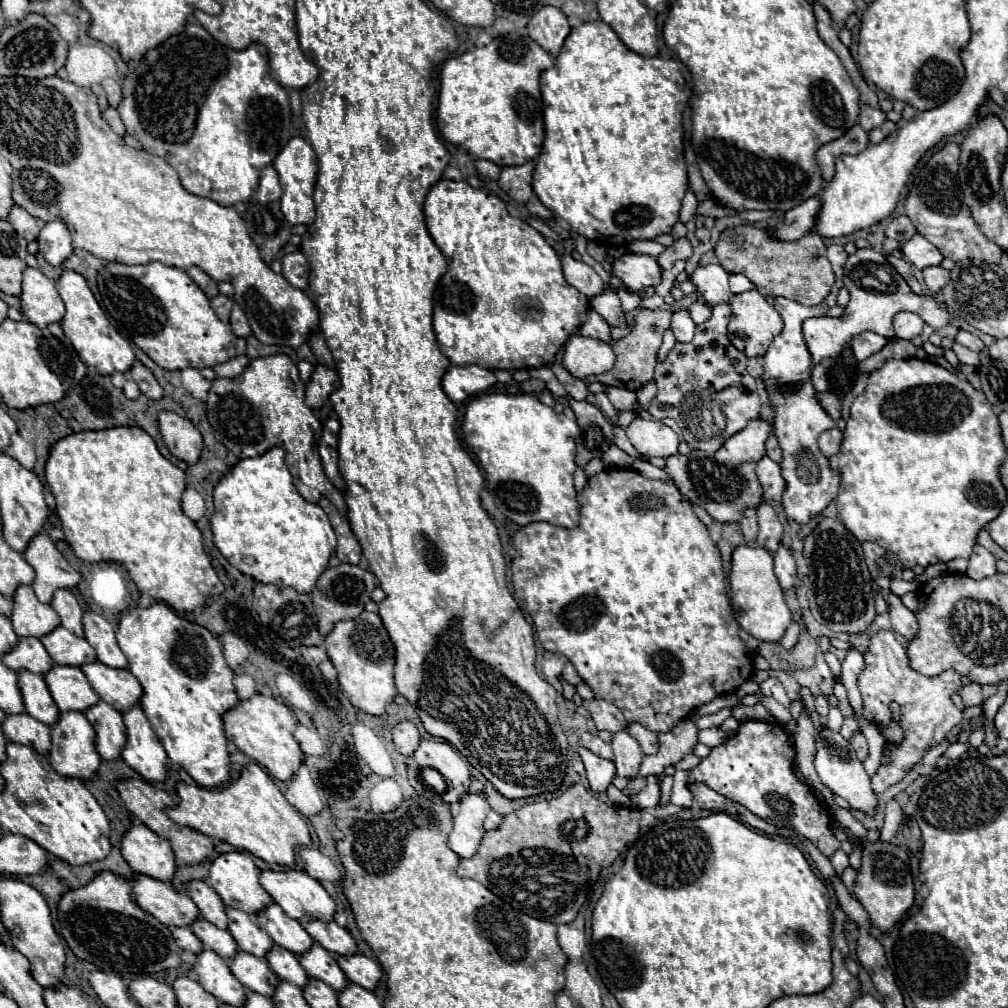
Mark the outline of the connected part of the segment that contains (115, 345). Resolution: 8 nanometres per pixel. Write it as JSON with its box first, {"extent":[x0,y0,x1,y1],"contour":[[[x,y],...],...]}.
{"extent":[57,269,135,375],"contour":[[[65,269],[57,281],[57,289],[59,289],[59,295],[61,295],[65,309],[67,309],[65,317],[61,321],[63,333],[71,341],[73,349],[79,353],[83,363],[89,367],[95,367],[99,375],[111,375],[115,371],[127,371],[135,361],[135,353],[133,353],[131,345],[109,323],[107,315],[103,313],[95,295],[91,293],[85,277],[71,271],[71,269]]]}

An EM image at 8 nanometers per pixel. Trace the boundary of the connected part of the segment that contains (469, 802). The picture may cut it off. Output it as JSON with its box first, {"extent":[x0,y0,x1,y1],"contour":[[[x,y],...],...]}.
{"extent":[447,795,489,857],"contour":[[[463,795],[461,797],[461,811],[453,817],[453,831],[449,833],[447,845],[459,857],[473,857],[485,833],[483,819],[489,811],[489,803],[483,795]]]}

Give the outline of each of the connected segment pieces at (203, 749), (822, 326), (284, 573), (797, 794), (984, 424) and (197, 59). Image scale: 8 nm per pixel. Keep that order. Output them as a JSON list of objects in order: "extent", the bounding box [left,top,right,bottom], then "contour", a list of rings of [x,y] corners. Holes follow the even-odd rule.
[{"extent":[117,603,239,787],"contour":[[[153,603],[153,605],[147,607],[147,609],[133,607],[133,609],[121,613],[119,627],[117,627],[117,643],[119,643],[123,655],[125,655],[127,661],[129,661],[129,671],[139,679],[139,683],[141,683],[141,687],[143,687],[143,695],[141,695],[141,699],[139,699],[139,705],[141,705],[141,709],[145,711],[145,715],[147,715],[147,719],[149,719],[149,723],[151,723],[151,729],[153,729],[153,731],[157,733],[157,737],[161,739],[161,743],[163,743],[165,753],[169,755],[169,759],[171,759],[173,763],[181,765],[181,767],[193,777],[193,781],[195,781],[197,785],[201,785],[201,787],[217,787],[217,785],[225,783],[225,781],[229,779],[229,753],[227,753],[227,747],[225,747],[227,737],[225,737],[225,731],[223,731],[221,715],[223,715],[225,711],[229,711],[231,707],[235,707],[235,705],[239,703],[239,697],[237,697],[235,687],[233,687],[233,675],[235,675],[235,673],[229,669],[229,665],[227,665],[225,659],[223,659],[219,639],[217,639],[209,629],[205,629],[205,627],[201,627],[201,625],[197,625],[197,623],[191,623],[191,621],[187,621],[185,617],[179,617],[169,605],[165,605],[165,603]]]},{"extent":[803,249,949,363],"contour":[[[857,249],[855,255],[849,255],[847,263],[845,263],[847,271],[843,277],[843,283],[847,287],[849,293],[863,293],[857,297],[857,303],[853,305],[847,303],[845,307],[845,315],[839,319],[807,319],[803,323],[803,335],[807,341],[807,347],[811,351],[813,363],[819,363],[823,357],[837,357],[839,355],[839,345],[845,345],[851,337],[865,333],[865,331],[873,331],[877,335],[883,337],[893,337],[893,315],[897,311],[901,311],[905,307],[905,311],[913,311],[917,313],[925,323],[929,323],[935,329],[941,329],[949,323],[949,313],[939,307],[935,303],[933,297],[925,297],[925,295],[915,295],[909,285],[905,283],[905,279],[893,269],[893,265],[887,261],[887,257],[873,249]],[[859,283],[873,283],[873,289],[861,287]]]},{"extent":[213,447,337,593],"contour":[[[281,447],[233,465],[215,485],[213,499],[213,541],[233,567],[259,583],[311,593],[319,575],[327,569],[337,537],[327,513],[319,505],[307,503],[295,489]]]},{"extent":[689,721,839,855],"contour":[[[743,721],[739,731],[733,737],[727,737],[721,745],[711,749],[711,755],[701,759],[701,763],[691,769],[689,781],[699,781],[705,783],[707,787],[711,787],[713,791],[721,793],[723,797],[737,801],[739,805],[747,807],[751,813],[759,815],[765,821],[771,821],[777,827],[791,827],[797,833],[801,833],[803,837],[807,837],[809,841],[813,841],[813,845],[817,845],[817,849],[823,855],[833,855],[839,849],[837,839],[831,833],[831,817],[827,813],[827,807],[811,793],[811,789],[801,783],[795,777],[795,749],[789,743],[787,731],[777,725],[777,723],[767,723],[767,721]]]},{"extent":[831,357,1007,569],"contour":[[[917,357],[899,359],[899,361],[891,359],[891,361],[885,361],[881,369],[877,369],[869,375],[865,391],[851,405],[851,417],[847,419],[847,427],[843,433],[845,433],[845,439],[841,443],[841,449],[839,449],[839,453],[835,453],[831,457],[831,467],[841,471],[837,509],[839,509],[839,519],[843,521],[843,525],[859,541],[871,541],[871,543],[881,545],[887,551],[893,551],[905,569],[927,567],[927,565],[933,565],[939,561],[947,563],[955,557],[969,559],[969,555],[973,553],[973,545],[975,545],[975,537],[977,537],[979,529],[983,529],[989,521],[993,521],[1001,513],[1001,507],[1005,503],[1005,489],[999,481],[999,465],[1007,457],[1007,451],[1005,451],[1005,443],[1001,439],[997,415],[993,413],[987,397],[983,397],[983,391],[977,391],[969,381],[959,379],[957,375],[949,373],[947,369],[939,367],[936,362],[929,359]]]},{"extent":[117,23,291,205],"contour":[[[189,23],[185,27],[183,33],[169,37],[165,43],[161,43],[159,47],[151,49],[141,63],[133,65],[133,73],[125,77],[123,81],[123,105],[117,107],[119,117],[123,119],[127,133],[133,135],[147,153],[163,157],[177,173],[181,179],[181,185],[199,197],[207,197],[217,201],[219,205],[235,205],[239,201],[249,201],[251,195],[257,189],[259,183],[259,171],[267,165],[271,165],[271,161],[277,157],[277,153],[283,149],[283,145],[287,145],[287,141],[291,139],[291,107],[289,107],[289,97],[287,97],[287,89],[283,85],[279,85],[277,81],[271,79],[269,75],[269,63],[267,63],[267,49],[261,43],[251,43],[249,47],[235,51],[229,47],[223,47],[219,41],[215,41],[199,23]]]}]

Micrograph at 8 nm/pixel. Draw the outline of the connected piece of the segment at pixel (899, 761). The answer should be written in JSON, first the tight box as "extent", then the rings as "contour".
{"extent":[857,629,963,793],"contour":[[[881,629],[873,633],[871,645],[865,653],[865,669],[859,673],[859,679],[857,679],[857,687],[861,691],[863,705],[865,705],[863,715],[877,725],[885,725],[891,719],[887,705],[895,701],[901,707],[901,713],[903,713],[901,727],[905,731],[905,739],[897,743],[897,749],[891,753],[893,761],[889,765],[881,765],[875,777],[871,779],[871,787],[875,793],[881,793],[889,785],[901,781],[923,759],[929,747],[941,743],[945,735],[963,721],[963,711],[957,709],[951,701],[951,695],[961,689],[959,677],[961,675],[955,673],[953,669],[947,669],[935,677],[925,677],[913,671],[907,665],[905,648],[897,641],[893,632]]]}

